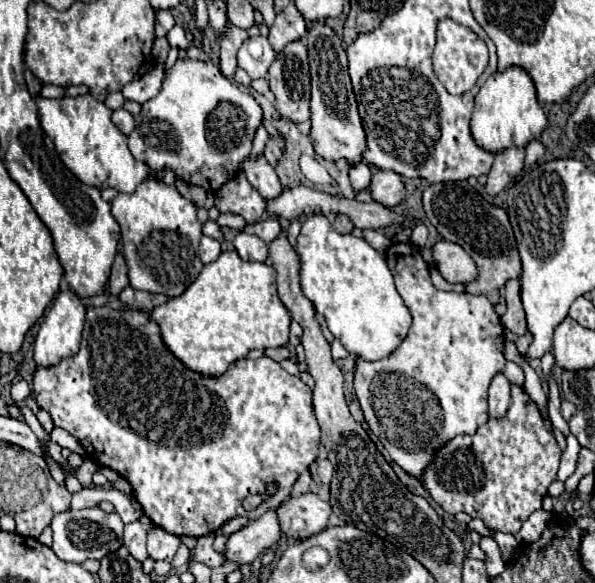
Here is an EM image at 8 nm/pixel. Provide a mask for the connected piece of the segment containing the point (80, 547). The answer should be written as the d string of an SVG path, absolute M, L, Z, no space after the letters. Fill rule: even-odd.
M83 508L83 510L65 510L53 516L53 552L63 562L77 562L83 564L89 558L101 560L103 556L117 552L121 548L123 538L123 522L119 514L103 512L101 508Z

